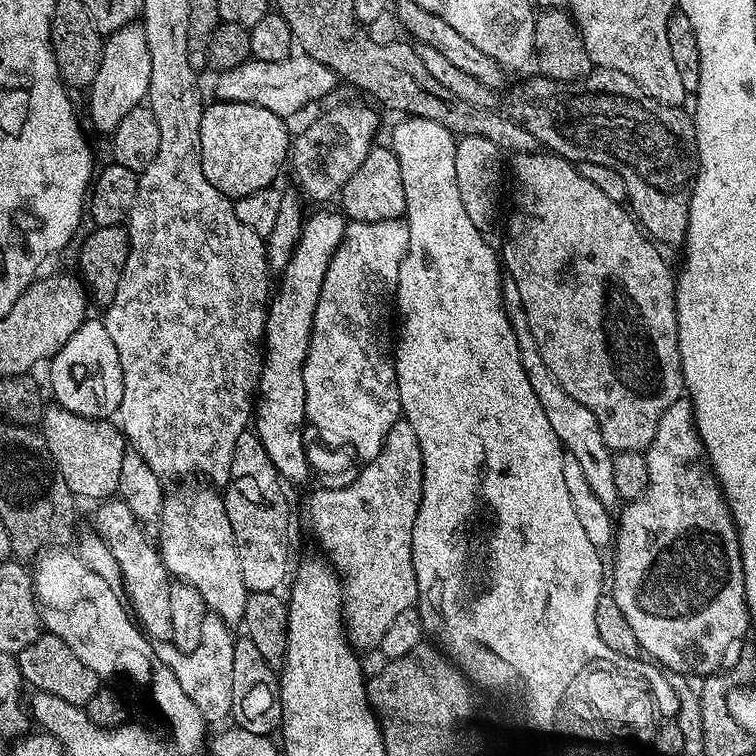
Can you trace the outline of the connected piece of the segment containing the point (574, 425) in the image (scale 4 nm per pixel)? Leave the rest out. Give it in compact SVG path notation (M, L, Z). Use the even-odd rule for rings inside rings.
M509 275L504 276L502 282L502 298L504 309L510 318L510 326L518 338L518 354L522 358L522 370L526 370L526 378L530 378L530 390L538 394L538 402L546 410L546 418L550 418L550 426L554 426L554 434L558 434L560 444L565 453L577 459L578 466L582 466L582 474L586 482L590 482L590 490L598 494L598 502L609 506L615 505L620 500L618 486L614 486L614 466L612 465L613 453L609 452L606 442L602 438L602 430L598 426L598 418L578 402L578 398L570 398L566 390L550 374L550 366L542 362L542 354L538 350L538 342L534 342L534 334L530 334L530 322L526 318L526 306L522 306L522 294L518 290L518 282Z

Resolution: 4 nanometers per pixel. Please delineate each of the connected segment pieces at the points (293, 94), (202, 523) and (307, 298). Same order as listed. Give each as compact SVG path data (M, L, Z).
M293 54L282 62L262 62L249 58L242 62L242 66L234 66L234 70L221 72L215 79L217 101L262 106L285 118L291 118L307 104L330 95L338 87L336 75L331 70L322 66L322 62L314 62L314 58L303 54Z
M207 487L200 488L197 492L180 492L177 496L169 495L165 499L158 525L158 532L160 532L158 547L169 577L194 586L194 590L202 594L211 615L222 617L225 624L229 626L236 626L244 619L249 591L246 582L242 582L242 562L238 562L238 546L234 542L234 530L226 514L224 497L215 487Z
M339 211L316 212L304 221L300 241L292 251L288 265L279 275L280 285L275 285L274 295L268 306L268 317L264 319L264 338L262 341L262 367L260 369L259 399L254 404L254 431L256 437L266 446L270 462L289 485L300 484L308 476L308 452L304 449L304 428L306 429L306 386L304 385L304 363L308 353L308 342L312 337L314 310L322 294L322 282L330 266L330 258L340 245L344 236L345 217Z

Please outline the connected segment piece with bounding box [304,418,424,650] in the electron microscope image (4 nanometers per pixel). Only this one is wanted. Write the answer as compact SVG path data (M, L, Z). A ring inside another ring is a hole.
M398 419L394 422L394 426L390 430L390 434L386 434L386 442L382 446L382 450L378 454L378 458L367 461L359 469L357 478L354 482L350 482L350 486L342 486L341 488L317 487L317 492L312 492L308 496L308 505L305 506L304 512L308 515L308 528L312 531L314 539L320 543L320 548L325 557L330 561L333 568L342 577L342 607L344 609L344 627L348 634L348 643L353 649L360 648L379 649L382 638L386 634L386 630L390 630L390 626L394 623L394 618L398 618L398 614L402 614L402 610L407 608L416 608L418 604L418 578L414 572L414 554L412 553L412 535L414 534L414 518L418 514L418 506L422 502L422 480L424 478L424 467L422 466L422 446L418 446L418 434L414 434L414 426L410 426L410 422L406 419Z

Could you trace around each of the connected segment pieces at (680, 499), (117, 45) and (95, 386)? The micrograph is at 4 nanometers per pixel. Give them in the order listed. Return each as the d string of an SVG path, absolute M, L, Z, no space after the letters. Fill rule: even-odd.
M681 398L674 402L674 406L670 406L670 410L666 410L666 414L662 414L662 422L658 422L658 430L654 430L654 442L650 442L650 446L644 452L644 461L646 462L646 470L648 471L648 491L638 500L627 501L623 505L624 509L621 510L620 516L618 512L618 523L616 524L616 539L614 541L614 553L616 557L613 558L612 564L610 560L610 595L618 602L618 607L621 608L622 614L626 614L626 622L630 622L630 626L634 629L634 638L638 638L640 643L640 651L646 657L653 656L662 667L666 668L669 673L683 673L689 678L695 678L695 676L710 676L715 677L717 673L725 667L724 655L728 651L735 649L737 645L741 643L749 634L748 623L750 623L750 617L748 615L748 604L744 601L744 595L746 594L746 582L744 581L744 567L742 566L742 554L740 553L740 539L738 538L738 530L736 529L736 523L732 517L732 511L728 509L728 504L724 500L724 493L720 491L720 484L716 481L716 474L712 471L704 454L704 443L700 440L700 436L696 433L696 419L692 413L692 402L687 398Z
M133 22L122 26L122 30L107 33L103 41L101 65L91 87L87 89L88 116L98 131L111 134L130 114L130 110L145 103L150 86L150 46L143 23Z
M85 319L66 346L52 357L48 367L52 392L59 407L92 420L111 419L119 413L124 389L122 364L103 319Z

